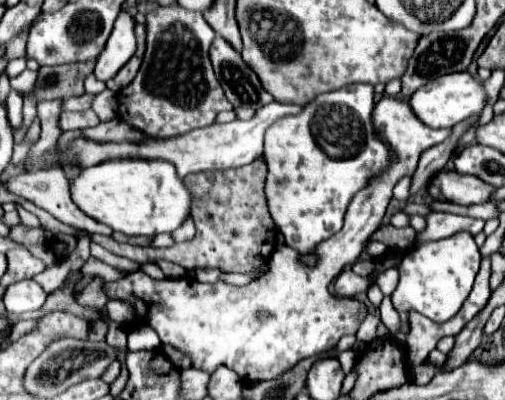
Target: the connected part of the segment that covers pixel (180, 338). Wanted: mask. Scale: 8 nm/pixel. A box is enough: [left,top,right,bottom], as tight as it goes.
[106,97,450,383]

